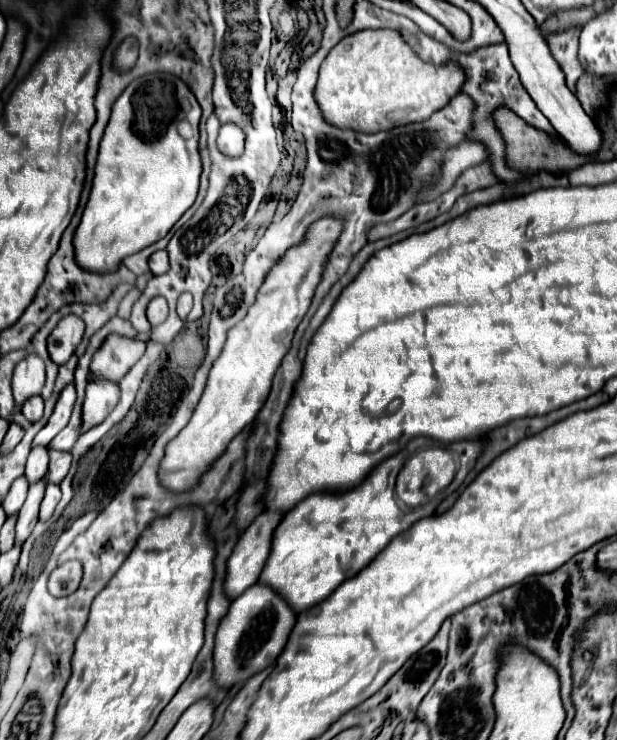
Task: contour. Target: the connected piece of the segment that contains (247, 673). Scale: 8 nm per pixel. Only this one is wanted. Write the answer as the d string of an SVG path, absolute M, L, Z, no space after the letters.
M251 585L239 599L231 601L227 615L221 619L213 647L213 679L219 687L231 689L269 667L283 651L295 625L295 613L277 599L269 587Z

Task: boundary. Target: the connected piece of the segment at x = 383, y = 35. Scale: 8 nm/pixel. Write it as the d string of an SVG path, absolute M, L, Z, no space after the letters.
M365 29L337 43L321 65L315 101L331 125L359 133L379 133L397 125L429 119L455 97L465 81L455 63L435 67L421 61L413 49L391 29Z

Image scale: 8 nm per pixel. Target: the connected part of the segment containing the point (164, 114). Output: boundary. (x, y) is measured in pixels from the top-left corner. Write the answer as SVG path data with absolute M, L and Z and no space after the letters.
M145 75L135 79L123 91L113 105L99 149L99 163L95 165L91 195L83 211L83 221L73 235L75 261L79 267L85 267L89 273L115 273L125 257L135 255L163 239L181 219L181 215L193 205L201 175L201 157L197 151L199 119L201 107L195 95L175 75Z

